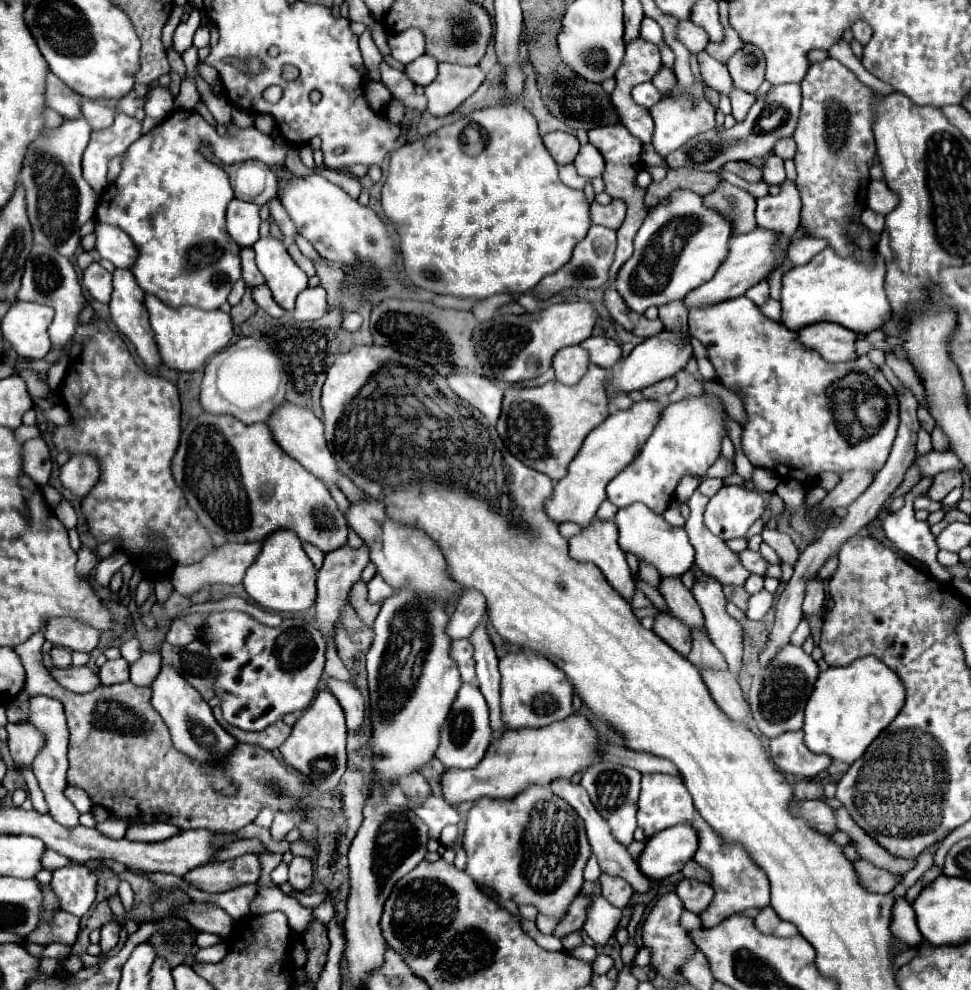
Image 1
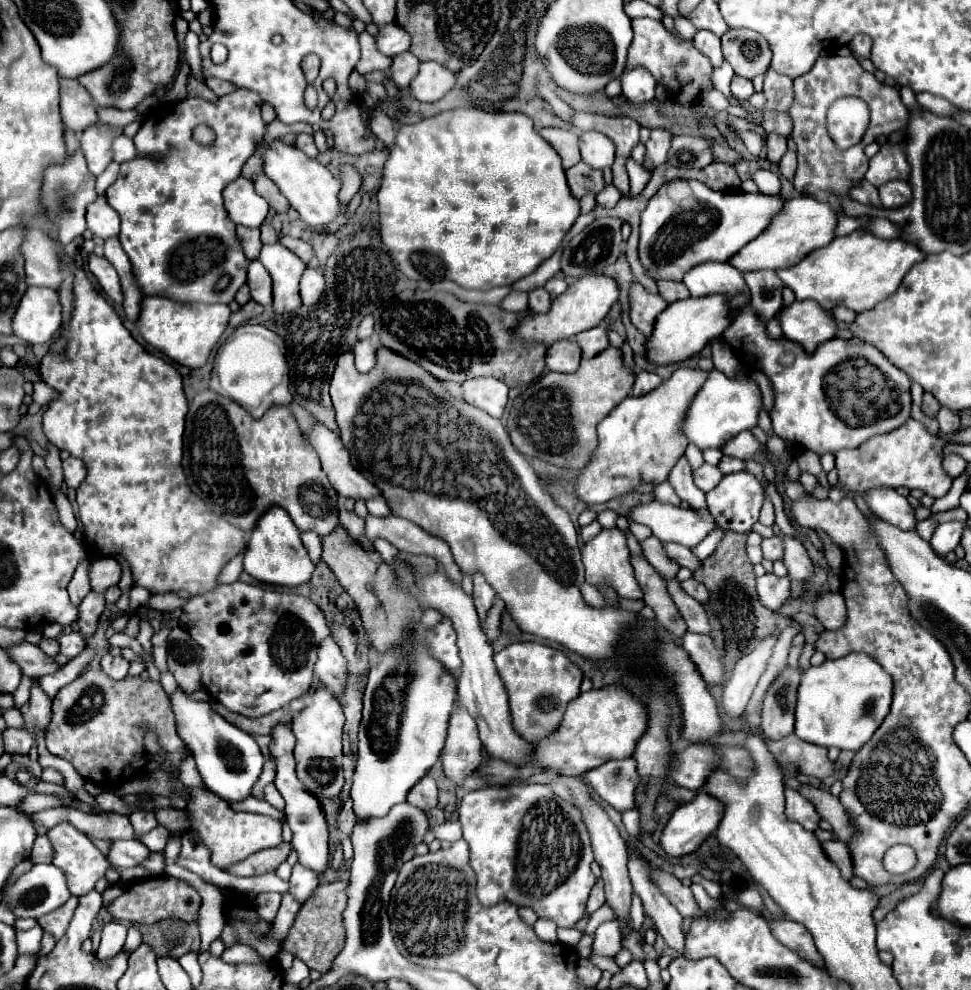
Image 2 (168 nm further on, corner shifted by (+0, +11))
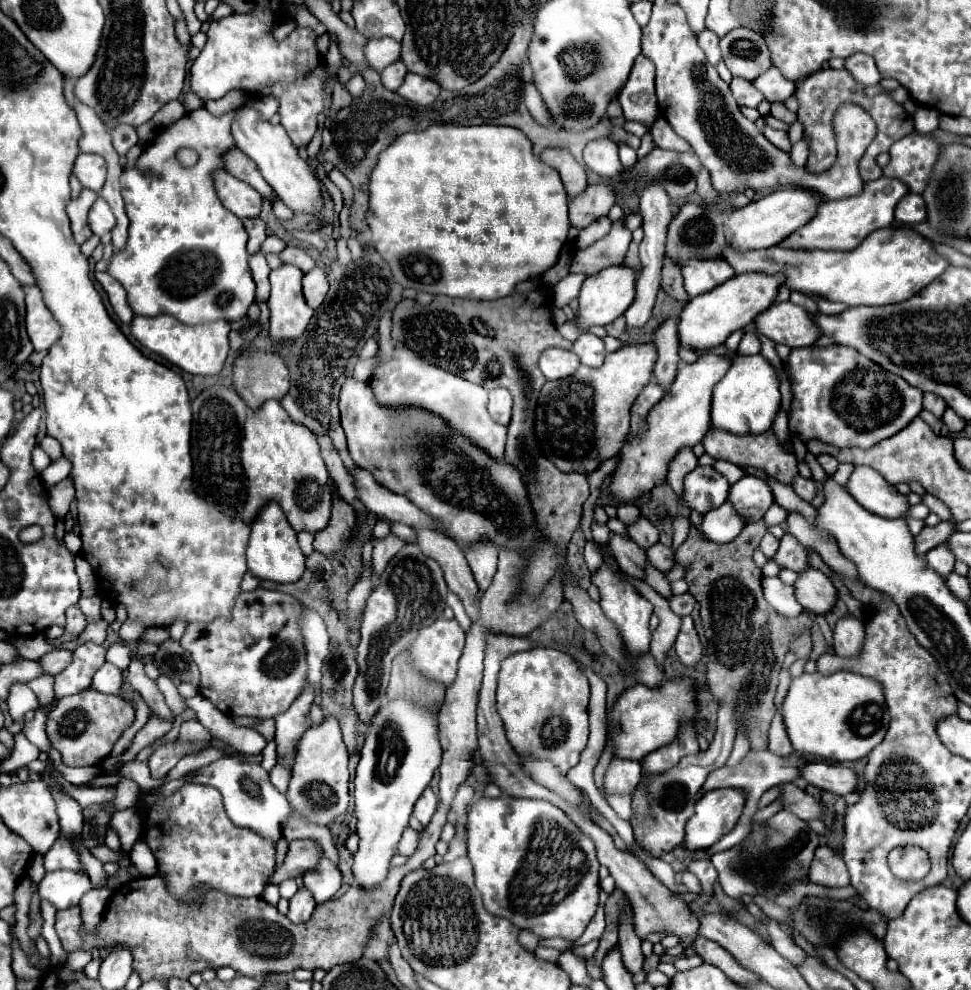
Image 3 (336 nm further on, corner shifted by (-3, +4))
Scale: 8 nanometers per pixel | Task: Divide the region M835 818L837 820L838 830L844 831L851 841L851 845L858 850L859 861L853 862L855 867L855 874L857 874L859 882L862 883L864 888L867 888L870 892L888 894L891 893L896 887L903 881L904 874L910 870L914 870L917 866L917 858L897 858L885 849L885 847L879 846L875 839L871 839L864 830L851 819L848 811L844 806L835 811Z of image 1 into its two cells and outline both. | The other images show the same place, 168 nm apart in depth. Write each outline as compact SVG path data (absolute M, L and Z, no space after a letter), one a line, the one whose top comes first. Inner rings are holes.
M844 806L835 811L838 830L844 831L851 841L851 845L858 850L859 858L874 866L881 867L891 873L904 876L910 870L917 866L917 858L897 858L885 849L879 846L875 839L871 839L864 830L851 819Z
M859 858L859 861L853 862L853 865L859 882L873 893L891 893L894 887L903 881L902 875L874 866L872 863L866 862L865 859Z

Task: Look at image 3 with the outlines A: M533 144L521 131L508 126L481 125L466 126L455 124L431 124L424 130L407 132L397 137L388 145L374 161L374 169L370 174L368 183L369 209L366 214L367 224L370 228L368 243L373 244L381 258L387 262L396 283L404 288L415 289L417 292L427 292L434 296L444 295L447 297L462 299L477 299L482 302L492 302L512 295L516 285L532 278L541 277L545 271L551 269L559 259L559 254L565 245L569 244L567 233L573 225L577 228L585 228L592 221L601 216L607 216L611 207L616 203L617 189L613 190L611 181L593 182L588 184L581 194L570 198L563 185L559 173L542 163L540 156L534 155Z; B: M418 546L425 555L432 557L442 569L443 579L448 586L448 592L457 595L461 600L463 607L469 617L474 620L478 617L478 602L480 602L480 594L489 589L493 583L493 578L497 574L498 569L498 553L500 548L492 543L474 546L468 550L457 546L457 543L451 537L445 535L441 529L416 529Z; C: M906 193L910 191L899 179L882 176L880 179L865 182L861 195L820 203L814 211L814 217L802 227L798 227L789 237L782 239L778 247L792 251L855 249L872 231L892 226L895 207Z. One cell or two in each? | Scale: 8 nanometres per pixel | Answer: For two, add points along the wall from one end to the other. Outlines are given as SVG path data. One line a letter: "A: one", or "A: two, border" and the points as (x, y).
A: two, border (569, 197), (567, 199), (567, 212), (571, 225)
B: two, border (465, 550), (464, 554), (469, 570), (480, 593)
C: one

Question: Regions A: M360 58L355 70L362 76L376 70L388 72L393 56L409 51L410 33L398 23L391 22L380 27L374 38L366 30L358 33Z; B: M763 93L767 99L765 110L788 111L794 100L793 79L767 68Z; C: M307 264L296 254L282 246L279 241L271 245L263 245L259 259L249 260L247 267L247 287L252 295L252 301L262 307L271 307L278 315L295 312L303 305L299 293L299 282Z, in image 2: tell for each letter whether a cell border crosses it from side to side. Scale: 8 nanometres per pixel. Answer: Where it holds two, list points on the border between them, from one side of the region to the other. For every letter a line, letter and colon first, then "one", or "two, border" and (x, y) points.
A: two, border (375, 38), (375, 47), (390, 59)
B: one
C: two, border (259, 259), (271, 280), (271, 306)

